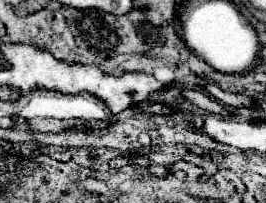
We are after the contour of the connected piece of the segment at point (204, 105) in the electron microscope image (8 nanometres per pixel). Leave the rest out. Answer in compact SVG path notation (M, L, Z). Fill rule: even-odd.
M183 89L183 91L181 91L181 97L185 97L187 101L191 101L193 105L201 107L201 109L203 109L203 111L207 111L207 113L213 113L213 115L223 115L223 117L231 115L231 113L227 113L227 109L225 109L221 103L217 103L213 97L205 95L205 93L197 91L197 89Z

